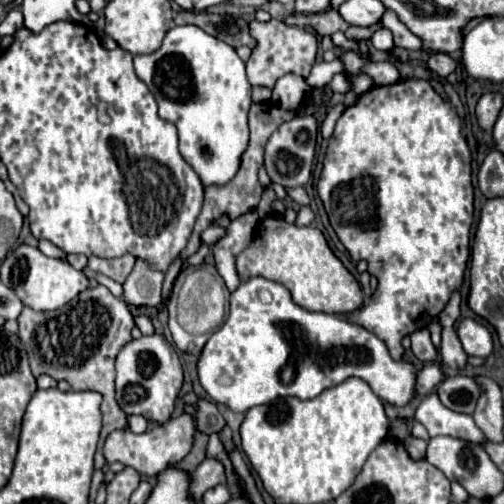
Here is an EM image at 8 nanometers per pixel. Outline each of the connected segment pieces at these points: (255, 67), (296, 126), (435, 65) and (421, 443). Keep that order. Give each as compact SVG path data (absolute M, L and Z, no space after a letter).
M271 19L268 22L253 20L249 28L251 28L251 36L257 40L257 46L247 62L247 78L251 86L273 88L273 84L287 72L299 74L303 78L309 76L311 66L315 64L315 54L317 54L315 34L297 26L288 26L277 19Z
M299 116L285 124L281 124L269 138L265 146L265 170L271 182L281 184L285 188L305 186L311 178L313 158L315 158L315 144L317 144L317 120L315 116Z
M443 52L431 54L431 56L429 56L429 62L427 62L427 66L429 66L429 70L431 70L431 72L439 74L441 78L449 76L449 74L451 74L451 72L455 72L455 68L457 68L455 60L453 60L449 54L443 54Z
M409 436L407 440L403 440L403 444L405 444L405 448L407 448L407 452L409 452L409 456L411 456L411 458L419 460L419 458L423 458L423 456L425 456L425 448L427 448L427 442L425 442L425 440Z

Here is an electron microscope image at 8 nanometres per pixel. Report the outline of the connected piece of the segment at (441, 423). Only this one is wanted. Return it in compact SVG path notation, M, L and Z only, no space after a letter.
M431 392L423 398L423 402L419 404L419 408L415 412L415 420L427 428L431 438L443 434L443 436L453 436L453 438L467 440L473 444L481 444L487 440L471 416L459 414L459 412L449 412L449 408L445 408L441 404L441 400L435 392Z

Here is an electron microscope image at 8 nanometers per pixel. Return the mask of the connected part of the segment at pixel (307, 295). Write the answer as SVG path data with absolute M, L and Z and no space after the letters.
M267 216L261 222L253 242L245 250L245 260L251 262L241 262L243 266L237 272L241 282L247 282L253 276L263 276L267 280L279 282L291 292L293 302L309 312L349 314L363 304L361 284L331 252L319 228L295 226L287 224L283 218Z

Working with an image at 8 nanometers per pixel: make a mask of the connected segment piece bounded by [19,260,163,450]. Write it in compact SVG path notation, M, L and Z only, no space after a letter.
M137 260L135 268L123 282L123 298L115 298L105 286L99 284L83 290L69 304L57 310L35 312L25 306L19 316L19 338L29 354L31 372L35 378L49 374L55 380L67 380L73 390L95 390L103 394L103 430L97 446L99 450L113 430L127 428L127 414L115 400L115 358L123 346L133 340L131 328L135 326L135 318L129 312L129 306L137 302L159 304L163 300L161 286L163 274L153 272L145 262Z

